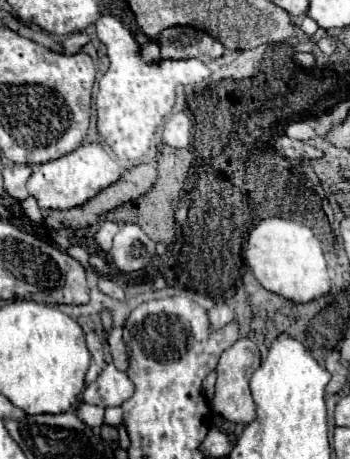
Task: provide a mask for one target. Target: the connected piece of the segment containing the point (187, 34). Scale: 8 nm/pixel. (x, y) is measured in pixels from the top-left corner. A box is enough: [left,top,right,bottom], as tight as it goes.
[153,28,225,62]

